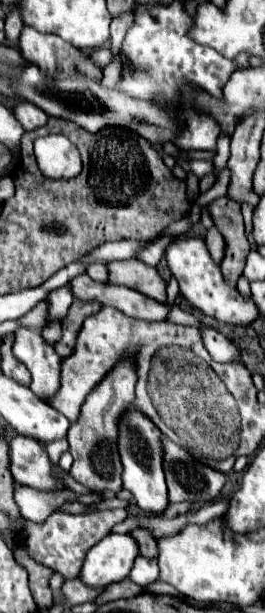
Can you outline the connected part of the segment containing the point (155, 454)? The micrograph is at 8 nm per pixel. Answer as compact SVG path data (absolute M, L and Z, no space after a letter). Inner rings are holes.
M134 407L128 409L128 413L120 421L120 457L124 465L122 481L124 489L128 489L136 501L136 505L144 513L162 515L168 507L168 495L166 495L166 481L162 471L162 445L160 445L160 429L140 411Z

